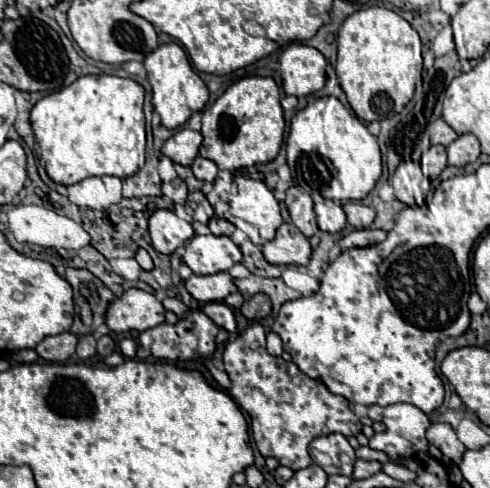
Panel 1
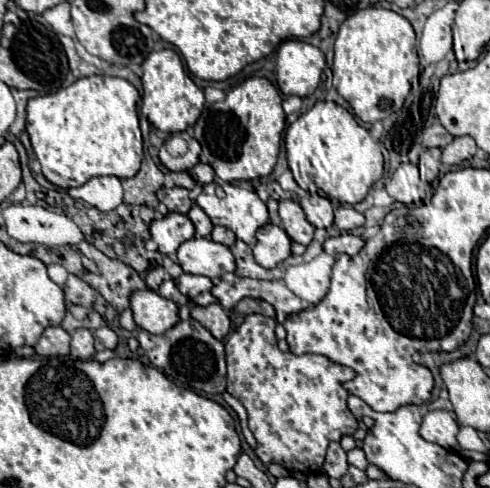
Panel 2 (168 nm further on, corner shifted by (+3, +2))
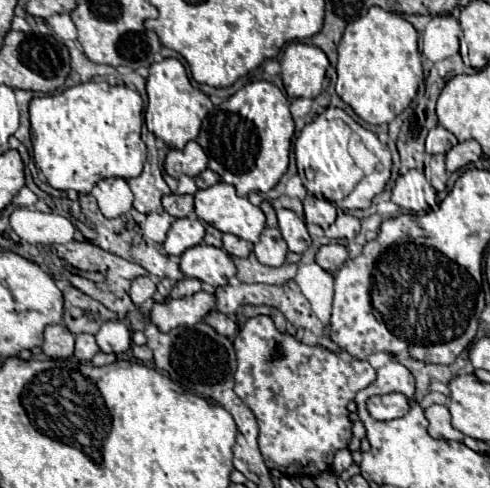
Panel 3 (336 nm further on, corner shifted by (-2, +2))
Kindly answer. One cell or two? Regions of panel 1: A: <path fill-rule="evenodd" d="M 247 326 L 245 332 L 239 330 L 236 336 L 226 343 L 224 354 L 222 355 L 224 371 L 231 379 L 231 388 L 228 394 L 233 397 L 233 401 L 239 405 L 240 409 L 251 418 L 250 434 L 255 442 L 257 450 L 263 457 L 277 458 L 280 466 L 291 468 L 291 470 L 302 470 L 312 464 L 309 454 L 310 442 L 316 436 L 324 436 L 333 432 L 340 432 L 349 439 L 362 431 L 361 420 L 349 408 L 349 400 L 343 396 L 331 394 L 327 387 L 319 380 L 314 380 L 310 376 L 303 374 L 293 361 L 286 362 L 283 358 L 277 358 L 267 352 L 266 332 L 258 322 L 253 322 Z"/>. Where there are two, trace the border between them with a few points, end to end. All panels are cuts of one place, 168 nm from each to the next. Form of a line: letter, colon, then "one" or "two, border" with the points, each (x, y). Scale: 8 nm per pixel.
A: one

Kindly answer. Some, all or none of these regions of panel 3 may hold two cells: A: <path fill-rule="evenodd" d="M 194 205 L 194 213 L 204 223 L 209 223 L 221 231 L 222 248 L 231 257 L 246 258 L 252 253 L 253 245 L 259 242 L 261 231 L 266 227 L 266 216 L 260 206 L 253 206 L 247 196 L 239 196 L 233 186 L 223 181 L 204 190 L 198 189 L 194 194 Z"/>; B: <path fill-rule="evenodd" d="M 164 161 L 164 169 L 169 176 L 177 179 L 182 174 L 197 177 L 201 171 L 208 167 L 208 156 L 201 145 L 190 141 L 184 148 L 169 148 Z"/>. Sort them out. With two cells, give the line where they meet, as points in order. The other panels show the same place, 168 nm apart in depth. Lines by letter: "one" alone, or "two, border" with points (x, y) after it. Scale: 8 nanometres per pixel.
A: two, border (222, 233), (232, 233), (252, 245)
B: one

